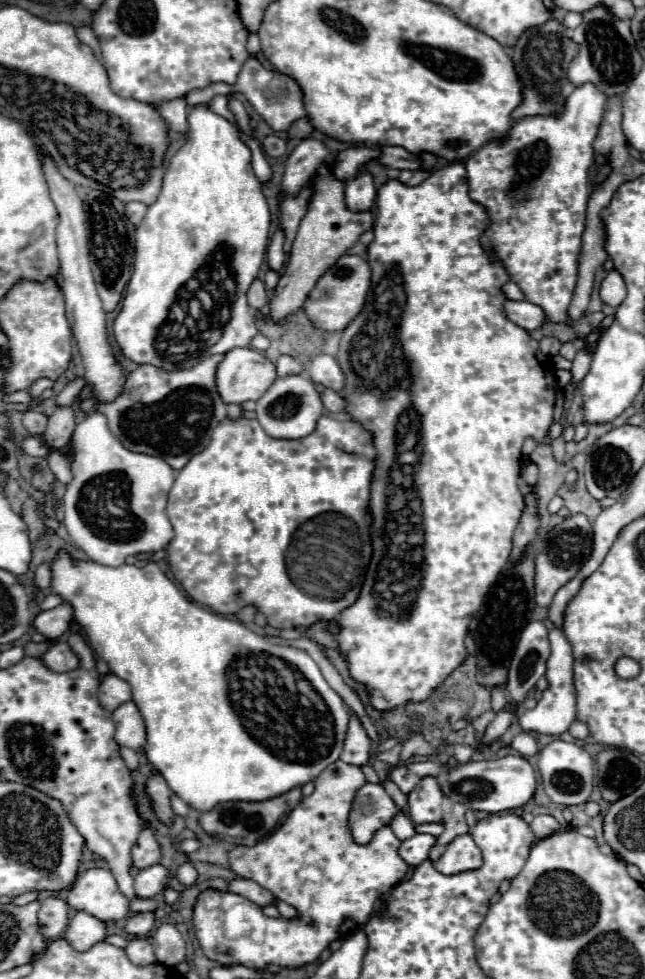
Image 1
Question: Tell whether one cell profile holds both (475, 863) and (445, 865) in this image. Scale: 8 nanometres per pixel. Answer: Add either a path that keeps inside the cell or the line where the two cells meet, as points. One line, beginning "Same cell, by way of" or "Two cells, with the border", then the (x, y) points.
Same cell, by way of (449, 866)

